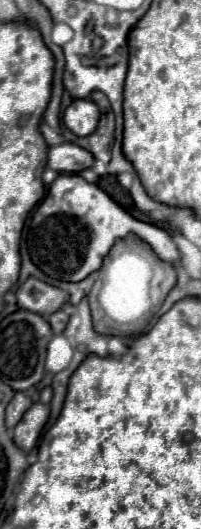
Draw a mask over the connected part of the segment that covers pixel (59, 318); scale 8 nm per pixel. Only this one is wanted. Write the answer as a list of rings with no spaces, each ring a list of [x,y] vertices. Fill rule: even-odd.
[[[63,310],[55,312],[53,316],[49,316],[49,324],[51,324],[51,328],[53,328],[53,332],[55,332],[55,334],[61,334],[61,332],[65,330],[67,322],[69,322],[69,316],[67,316]]]

